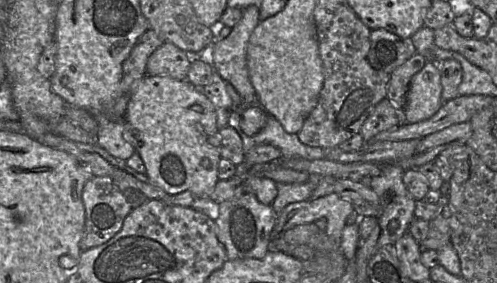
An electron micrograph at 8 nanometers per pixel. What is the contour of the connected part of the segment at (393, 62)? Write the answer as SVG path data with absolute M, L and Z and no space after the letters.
M385 29L370 31L368 61L378 71L390 75L415 53L416 48L410 37L401 37Z

